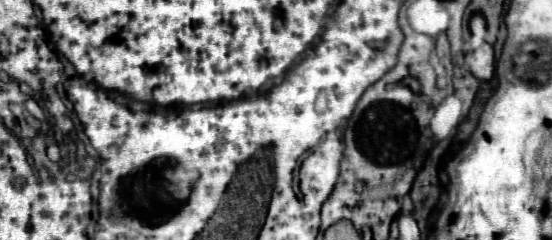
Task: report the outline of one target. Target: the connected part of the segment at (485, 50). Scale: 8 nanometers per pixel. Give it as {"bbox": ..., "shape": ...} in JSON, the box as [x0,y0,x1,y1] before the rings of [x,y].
{"bbox":[468,42,496,80],"shape":[[[484,42],[478,50],[474,50],[468,56],[468,68],[478,80],[490,80],[494,76],[494,68],[496,68],[496,58],[494,58],[492,46]]]}

